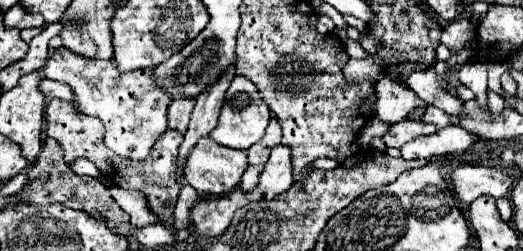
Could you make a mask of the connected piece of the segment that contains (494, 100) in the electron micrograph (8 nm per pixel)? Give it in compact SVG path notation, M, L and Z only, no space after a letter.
M488 90L488 108L495 119L505 108L505 100L492 90Z

